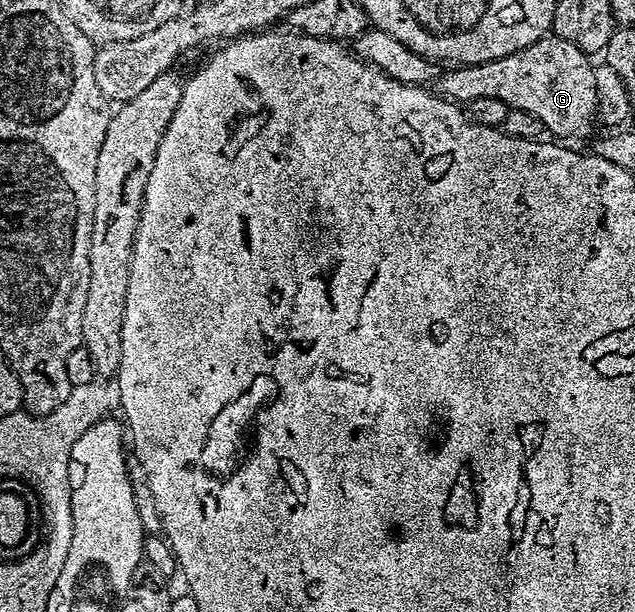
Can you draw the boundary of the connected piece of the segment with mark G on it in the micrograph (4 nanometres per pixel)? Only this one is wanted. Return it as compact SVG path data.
M554 34L543 36L513 54L505 54L500 60L448 67L440 71L433 88L444 100L454 100L460 106L473 102L473 98L501 98L509 110L516 108L533 114L548 133L572 136L575 140L590 134L591 119L594 121L597 116L592 57L577 50L573 42L565 42L565 38Z

